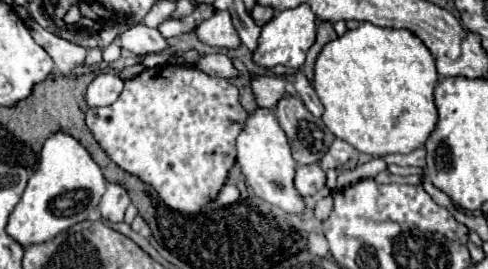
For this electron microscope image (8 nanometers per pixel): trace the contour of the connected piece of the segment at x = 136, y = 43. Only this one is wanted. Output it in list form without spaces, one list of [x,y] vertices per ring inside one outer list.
[[[136,23],[126,31],[122,31],[116,37],[116,43],[138,57],[150,53],[162,53],[166,49],[166,39],[156,29],[150,29],[144,23]]]

